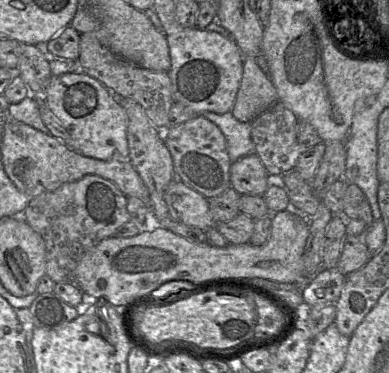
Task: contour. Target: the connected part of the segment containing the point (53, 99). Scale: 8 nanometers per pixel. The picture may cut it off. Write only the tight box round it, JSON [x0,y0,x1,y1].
[44,69,129,160]

